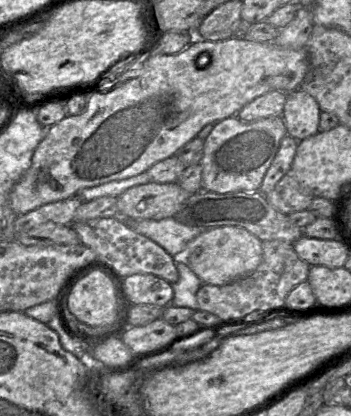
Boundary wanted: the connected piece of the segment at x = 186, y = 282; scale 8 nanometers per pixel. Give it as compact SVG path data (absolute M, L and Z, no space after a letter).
M184 258L176 260L176 269L178 272L178 281L172 284L173 298L170 305L174 307L186 307L197 311L196 293L202 282L191 271Z

